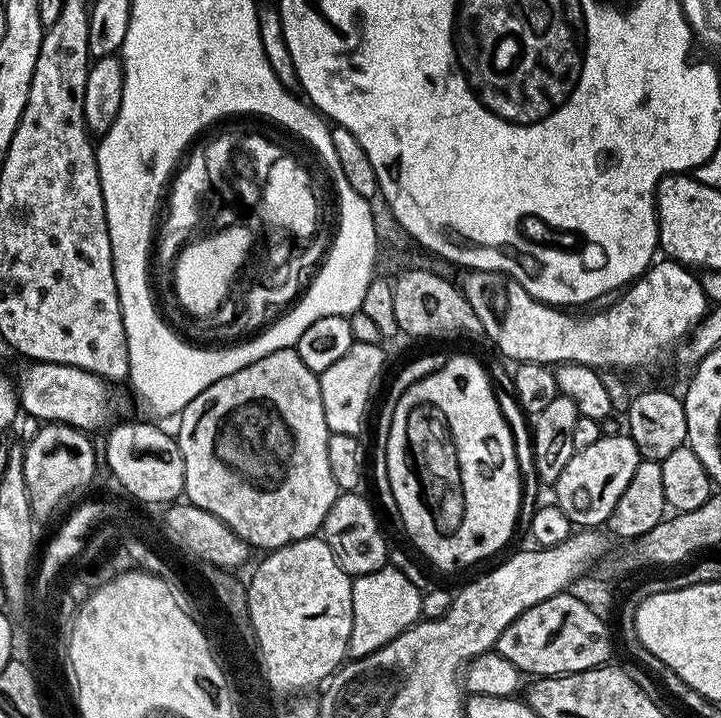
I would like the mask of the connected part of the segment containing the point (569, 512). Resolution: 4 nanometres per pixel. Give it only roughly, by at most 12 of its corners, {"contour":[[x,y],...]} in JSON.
{"contour":[[601,435],[554,485],[573,526],[607,525],[641,459],[631,436]]}

